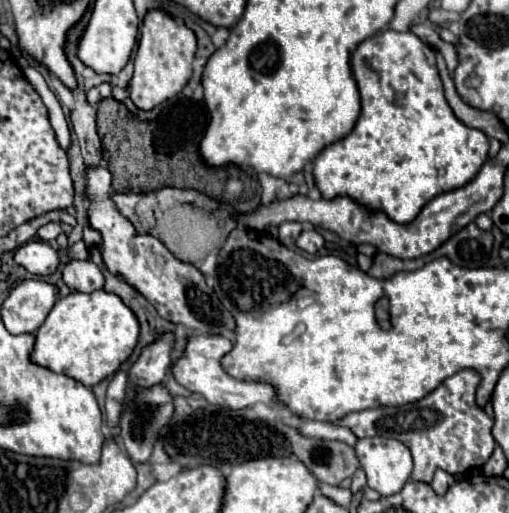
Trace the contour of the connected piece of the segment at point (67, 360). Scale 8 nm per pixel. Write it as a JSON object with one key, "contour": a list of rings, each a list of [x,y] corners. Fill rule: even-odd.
{"contour":[[[94,290],[90,294],[70,292],[54,304],[46,322],[38,328],[32,360],[84,386],[94,386],[116,374],[120,364],[130,358],[138,344],[138,334],[136,314],[116,294],[106,290]]]}

